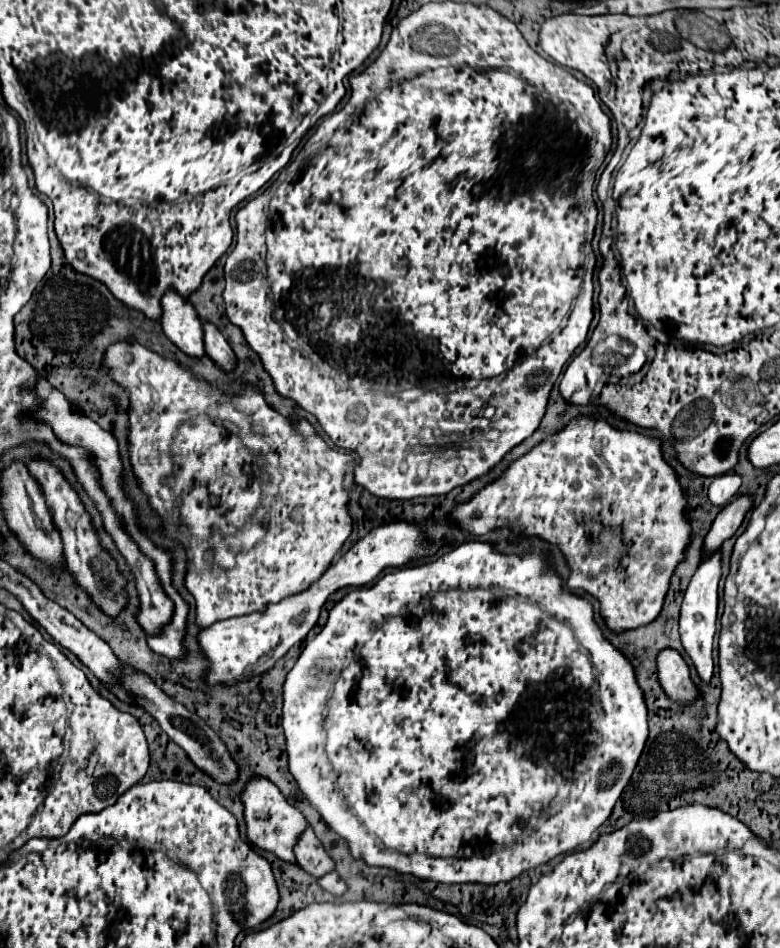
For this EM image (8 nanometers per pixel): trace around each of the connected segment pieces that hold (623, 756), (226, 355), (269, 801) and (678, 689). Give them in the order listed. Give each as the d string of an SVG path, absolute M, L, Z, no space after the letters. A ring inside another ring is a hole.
M479 540L463 542L463 544L455 546L453 550L449 550L447 554L443 554L439 560L425 562L425 564L417 564L417 566L399 568L397 572L389 572L389 574L385 574L381 580L377 580L377 582L373 584L373 588L355 588L355 590L351 590L349 594L345 594L345 596L331 608L329 620L327 620L327 624L323 626L323 630L315 636L315 640L307 642L307 646L303 648L303 652L301 652L301 656L297 658L295 666L293 666L291 672L287 674L287 680L285 680L285 684L283 684L283 730L285 730L285 738L287 738L289 770L291 770L293 778L295 778L295 782L299 784L299 790L303 792L305 800L321 814L321 818L325 820L325 824L327 824L335 834L339 834L341 838L347 840L349 852L351 852L353 858L363 860L363 862L369 864L369 866L379 866L379 868L383 866L383 868L387 868L387 870L395 870L395 872L399 872L399 874L411 874L411 876L421 878L421 880L435 880L435 882L445 882L445 884L477 882L477 884L487 884L487 886L495 886L495 884L499 884L499 882L511 882L513 878L521 876L523 872L533 870L533 868L537 868L537 866L543 866L543 864L547 864L549 860L553 860L555 856L559 856L559 854L563 854L563 852L571 852L571 850L575 850L577 846L589 842L589 840L591 840L591 834L611 818L617 800L621 798L621 794L623 794L623 790L627 788L627 784L631 782L631 776L633 776L633 772L635 772L635 768L637 768L637 762L639 762L639 758L641 758L641 754L643 754L643 748L645 748L645 742L647 742L647 738L649 738L649 722L647 722L645 694L643 694L643 690L641 690L639 684L637 684L637 676L635 676L633 664L629 662L629 658L627 658L619 648L615 648L615 646L603 636L601 626L595 622L595 616L593 616L593 604L591 604L589 600L585 600L583 596L577 596L577 594L573 594L573 592L569 592L569 590L563 588L563 578L561 578L561 574L557 572L557 568L551 564L547 550L543 550L543 548L531 548L531 552L527 552L527 554L507 556L507 554L499 554L497 548L495 548L495 544L491 544L491 542L479 542ZM377 618L385 618L385 620L383 620L381 624L375 626ZM597 680L599 680L599 688L601 688L601 704L603 704L603 710L605 710L605 716L607 716L607 718L587 718L587 716L589 716L589 714L587 714L587 708L583 708L583 696L585 696L587 692L591 692L591 688L597 684ZM575 702L577 702L579 708L581 708L581 714L583 714L581 718L577 718L577 716L567 708L567 704L573 706ZM323 744L325 744L325 754L327 754L327 758L329 758L329 762L331 762L333 768L329 766L329 762L325 762L325 754L319 754L319 752L323 752ZM371 834L373 834L375 838L379 838L379 840L383 842L383 846L389 848L389 850L385 850L385 848L381 848L381 846L371 846Z
M203 322L203 340L205 340L205 352L223 370L231 370L235 366L235 354L215 324Z
M255 774L247 780L247 784L241 792L241 802L243 802L243 808L245 808L243 818L245 818L245 828L247 828L249 842L255 844L257 848L273 852L281 860L295 862L293 842L297 840L297 834L301 834L301 830L307 826L305 816L285 800L281 790L269 778L259 776L259 774Z
M663 648L657 656L657 670L663 690L679 704L691 702L697 690L689 678L689 668L675 648Z

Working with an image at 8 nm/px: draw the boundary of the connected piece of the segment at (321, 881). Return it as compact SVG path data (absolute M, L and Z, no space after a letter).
M327 872L327 874L323 874L321 878L317 878L317 884L319 884L321 888L329 890L329 892L335 894L335 896L341 896L341 894L347 890L345 882L339 878L337 872Z

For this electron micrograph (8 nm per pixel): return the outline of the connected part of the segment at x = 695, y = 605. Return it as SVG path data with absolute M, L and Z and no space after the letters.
M719 552L713 554L713 558L709 558L707 562L703 562L697 572L693 574L687 592L683 596L683 604L681 604L681 626L679 626L679 634L681 634L681 642L683 648L687 650L687 654L693 660L693 666L699 674L699 678L709 684L711 676L713 676L713 658L711 658L711 650L713 650L713 636L715 636L715 622L717 622L717 584L721 578L721 556Z

